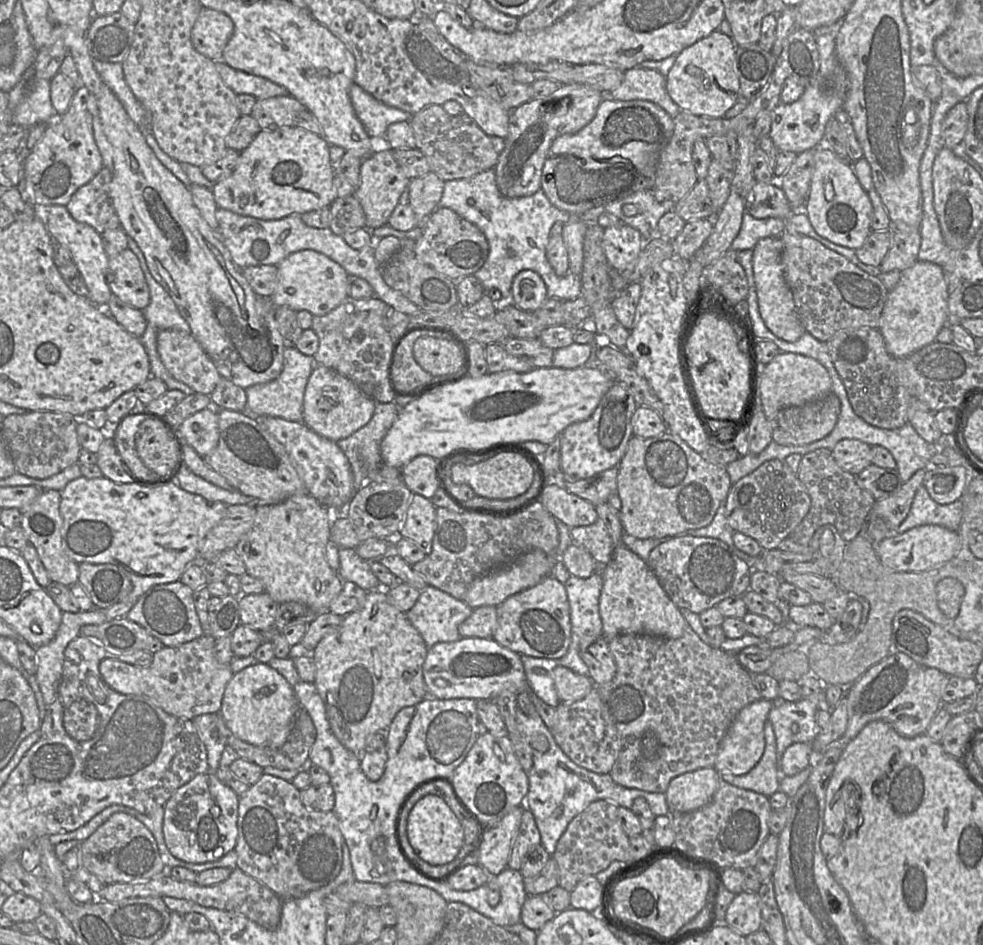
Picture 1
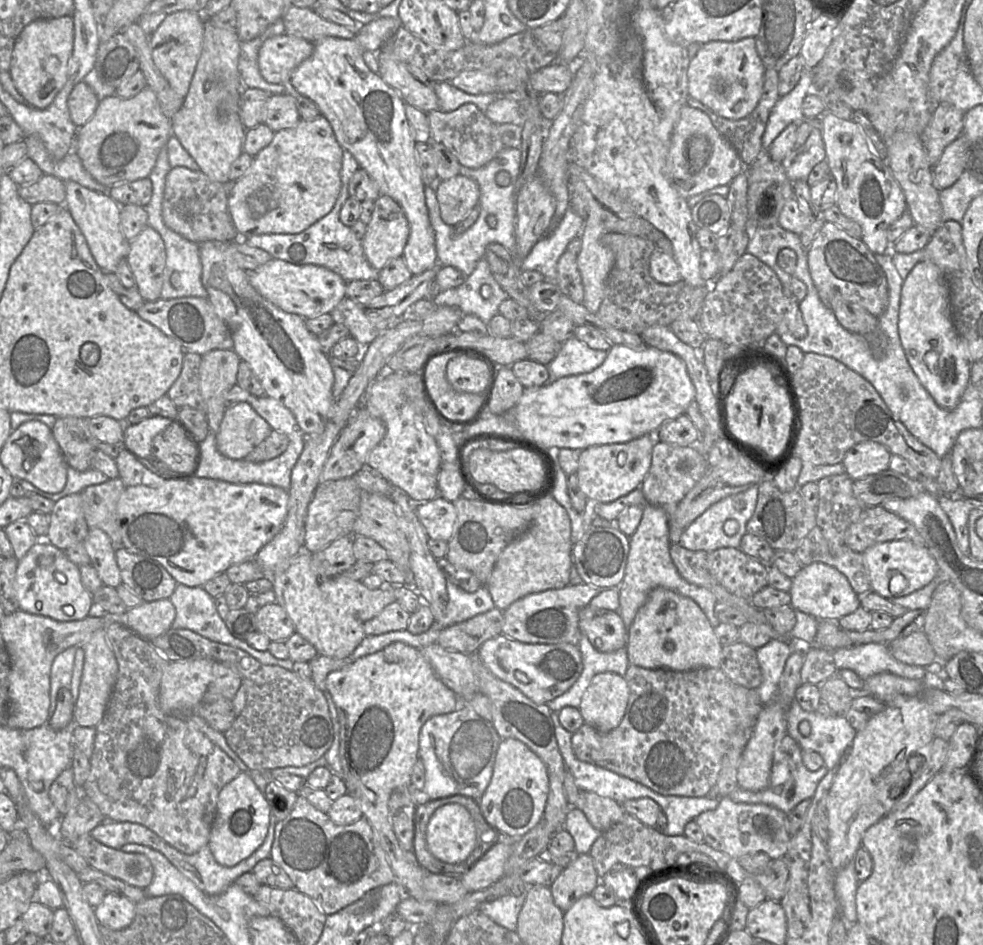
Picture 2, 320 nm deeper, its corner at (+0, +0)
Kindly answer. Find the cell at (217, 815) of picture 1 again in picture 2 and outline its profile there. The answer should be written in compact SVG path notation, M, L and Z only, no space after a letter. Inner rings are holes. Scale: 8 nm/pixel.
M241 772L219 793L216 816L211 827L208 847L215 860L231 867L251 856L264 842L270 826L271 811L264 794L249 773Z

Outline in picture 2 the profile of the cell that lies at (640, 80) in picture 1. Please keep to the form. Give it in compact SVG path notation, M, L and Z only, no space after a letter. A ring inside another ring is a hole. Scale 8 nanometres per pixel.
M766 68L764 74L764 84L761 98L754 109L754 111L746 118L740 120L730 120L719 116L711 109L706 107L704 104L695 100L693 98L689 98L688 106L696 109L700 109L704 113L706 113L711 119L715 128L721 133L721 135L729 141L729 143L735 148L741 160L745 163L746 166L750 165L756 158L759 156L761 151L763 150L762 146L762 137L765 132L765 128L770 116L770 113L780 99L779 94L779 76L778 70Z

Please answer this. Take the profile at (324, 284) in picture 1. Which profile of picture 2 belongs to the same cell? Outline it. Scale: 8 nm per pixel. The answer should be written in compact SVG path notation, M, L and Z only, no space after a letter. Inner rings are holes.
M272 258L248 273L251 286L266 300L304 320L329 314L346 297L346 282L335 272L315 264L293 264Z

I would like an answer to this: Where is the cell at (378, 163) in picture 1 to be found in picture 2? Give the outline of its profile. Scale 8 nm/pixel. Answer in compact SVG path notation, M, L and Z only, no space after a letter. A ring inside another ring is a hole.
M387 195L374 201L371 219L361 243L369 264L380 271L390 260L402 257L410 227L401 206Z

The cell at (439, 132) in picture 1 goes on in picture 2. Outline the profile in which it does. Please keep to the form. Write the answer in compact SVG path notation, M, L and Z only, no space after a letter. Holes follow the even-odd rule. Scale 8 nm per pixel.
M465 104L452 112L435 110L427 113L427 116L431 141L443 144L456 156L462 167L478 169L493 160L504 148L499 125L474 104Z

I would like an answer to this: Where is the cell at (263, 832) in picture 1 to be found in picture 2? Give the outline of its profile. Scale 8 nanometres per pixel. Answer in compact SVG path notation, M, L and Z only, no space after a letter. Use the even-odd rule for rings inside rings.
M300 794L290 814L275 826L269 858L286 872L294 889L310 897L326 915L340 911L386 884L395 883L387 855L366 818L349 825L337 825Z

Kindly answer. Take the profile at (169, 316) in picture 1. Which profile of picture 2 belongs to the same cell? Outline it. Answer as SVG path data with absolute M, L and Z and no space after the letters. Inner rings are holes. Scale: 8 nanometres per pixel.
M164 147L160 151L155 166L148 177L152 183L152 197L149 203L144 207L148 215L147 226L157 231L165 244L166 264L160 299L170 300L181 297L207 298L207 291L201 281L202 265L199 257L200 244L189 241L170 229L165 224L162 217L163 193L165 189L166 177L171 169L172 168L168 161L168 155Z

